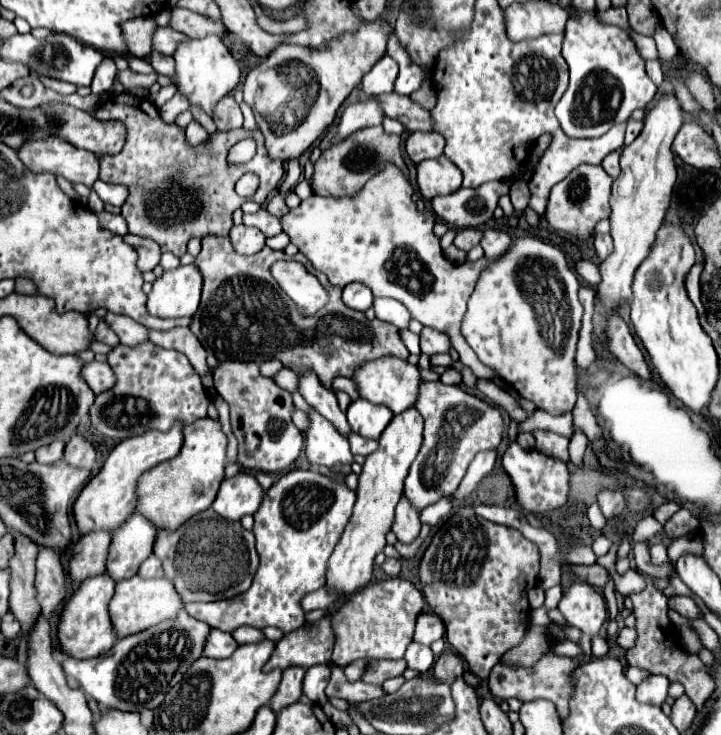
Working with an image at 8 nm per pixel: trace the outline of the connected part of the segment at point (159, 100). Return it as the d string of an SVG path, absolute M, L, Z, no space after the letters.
M170 83L170 85L162 87L156 95L150 95L150 101L152 101L156 107L162 107L168 99L172 99L172 97L174 97L174 93L176 93L176 85L174 85L174 83Z

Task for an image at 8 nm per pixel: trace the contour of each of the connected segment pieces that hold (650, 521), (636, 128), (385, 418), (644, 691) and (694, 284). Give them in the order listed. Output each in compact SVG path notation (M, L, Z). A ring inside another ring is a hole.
M646 515L644 519L638 521L638 525L636 525L636 529L634 529L634 541L636 541L636 537L638 537L638 539L650 539L650 537L654 537L658 531L662 531L662 525L660 525L652 515Z
M628 119L628 123L626 123L626 139L624 139L624 145L630 145L630 143L638 137L640 131L642 131L642 121Z
M366 399L352 401L346 415L352 431L366 439L378 439L390 423L390 419L394 417L388 407L368 403Z
M648 675L642 683L636 685L636 699L640 703L662 705L668 697L670 681L664 675Z
M696 263L696 265L692 267L692 271L688 273L688 277L686 277L686 289L688 289L688 297L692 299L692 303L694 303L700 311L704 311L704 307L702 307L702 303L700 303L700 273L702 273L702 265Z

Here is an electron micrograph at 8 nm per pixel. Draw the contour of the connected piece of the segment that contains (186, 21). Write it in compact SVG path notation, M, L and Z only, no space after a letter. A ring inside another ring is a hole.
M176 7L172 11L170 27L184 33L184 35L188 35L188 37L192 37L192 39L202 39L204 35L224 37L228 33L228 29L224 27L222 21L214 21L214 19L204 17L204 15L192 13L188 9L180 9L180 7Z

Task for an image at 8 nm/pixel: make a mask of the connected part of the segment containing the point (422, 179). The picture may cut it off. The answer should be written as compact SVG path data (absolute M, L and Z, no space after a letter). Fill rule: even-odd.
M444 155L436 159L426 159L416 165L418 187L424 199L434 199L436 195L450 195L462 185L462 171Z

